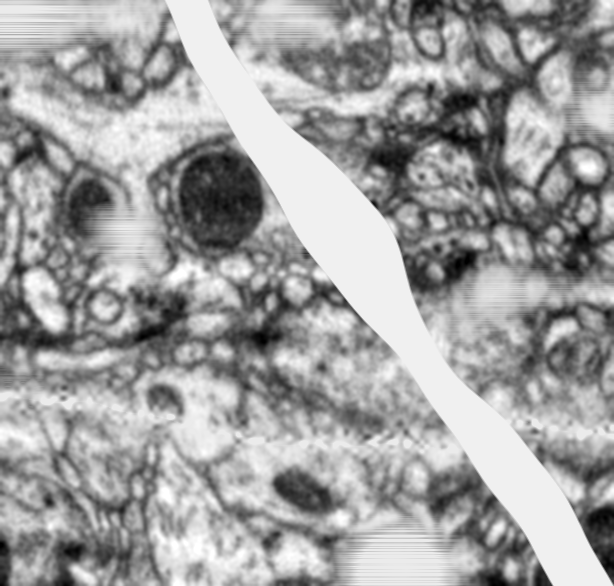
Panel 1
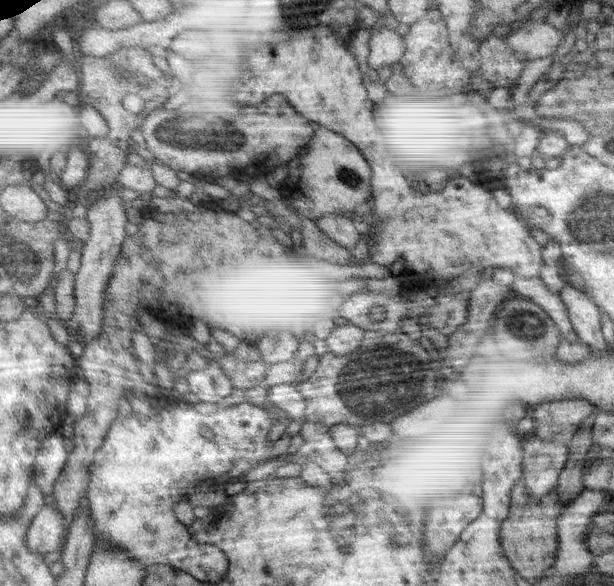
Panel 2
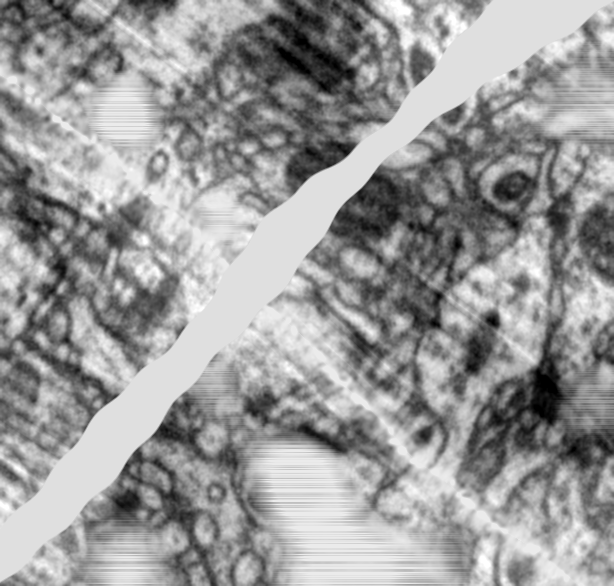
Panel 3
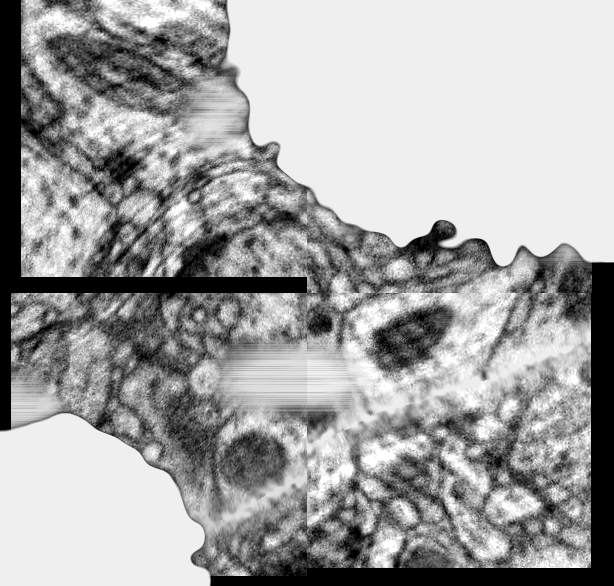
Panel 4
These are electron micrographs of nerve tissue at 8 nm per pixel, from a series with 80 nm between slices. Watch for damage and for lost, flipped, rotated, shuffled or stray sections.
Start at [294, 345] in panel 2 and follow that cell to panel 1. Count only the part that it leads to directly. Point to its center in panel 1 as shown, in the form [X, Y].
[298, 292]

